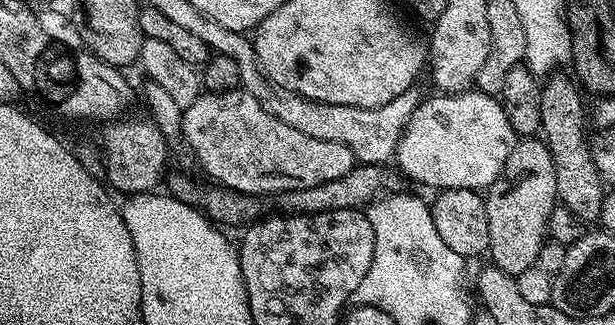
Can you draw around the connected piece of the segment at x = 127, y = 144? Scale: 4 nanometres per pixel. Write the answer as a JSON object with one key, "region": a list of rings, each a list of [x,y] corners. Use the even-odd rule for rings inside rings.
{"region":[[[144,120],[144,122],[122,121],[111,121],[107,125],[110,127],[102,134],[103,140],[106,141],[106,150],[110,153],[110,163],[107,161],[104,166],[107,178],[105,181],[115,191],[117,191],[116,189],[123,190],[123,195],[126,196],[157,191],[163,185],[164,175],[168,170],[166,167],[167,142],[150,120]]]}

